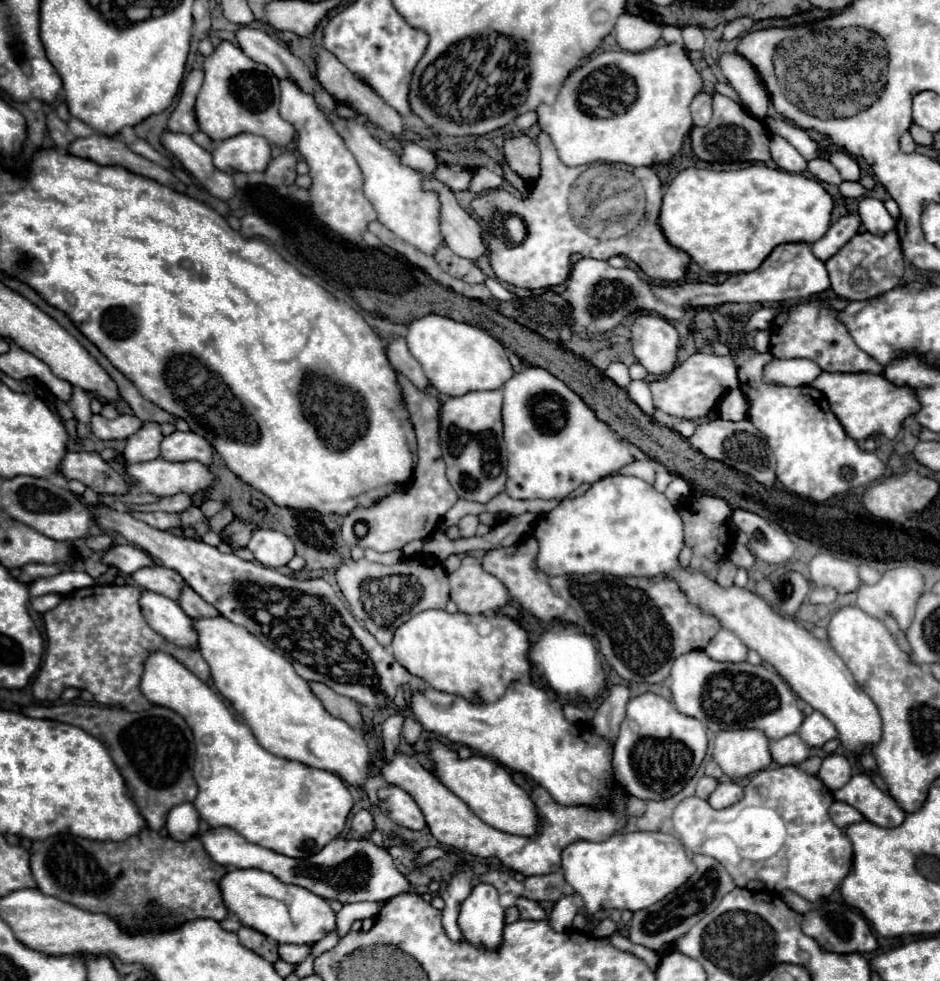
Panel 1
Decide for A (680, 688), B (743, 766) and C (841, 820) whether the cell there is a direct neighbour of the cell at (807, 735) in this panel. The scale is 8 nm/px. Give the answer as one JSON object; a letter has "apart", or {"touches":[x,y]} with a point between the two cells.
{"A":{"touches":[800,724]},"B":"apart","C":"apart"}

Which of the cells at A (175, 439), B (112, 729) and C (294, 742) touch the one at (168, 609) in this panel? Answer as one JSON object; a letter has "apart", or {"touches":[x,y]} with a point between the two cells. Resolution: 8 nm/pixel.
{"A":"apart","B":"apart","C":{"touches":[195,633]}}

